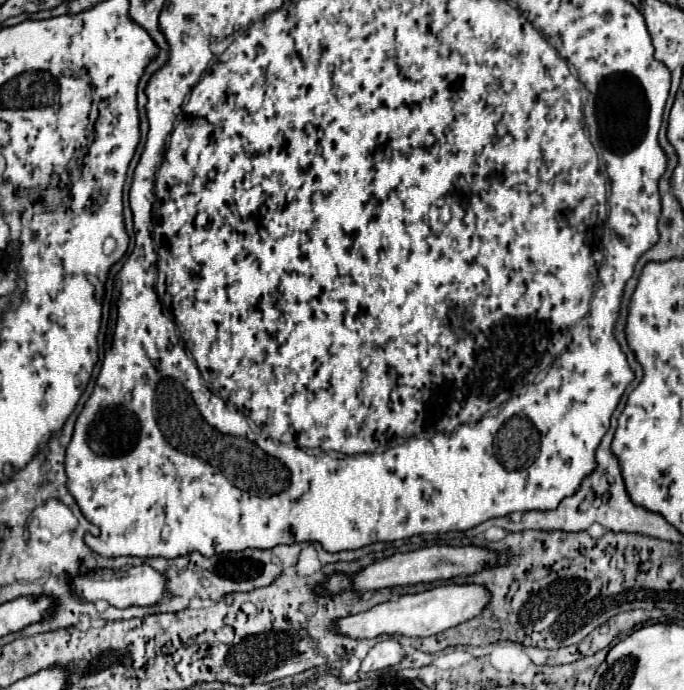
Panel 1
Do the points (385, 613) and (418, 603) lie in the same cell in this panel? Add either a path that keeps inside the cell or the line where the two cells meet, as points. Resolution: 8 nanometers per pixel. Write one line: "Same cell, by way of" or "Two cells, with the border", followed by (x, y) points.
Same cell, by way of (403, 615)

